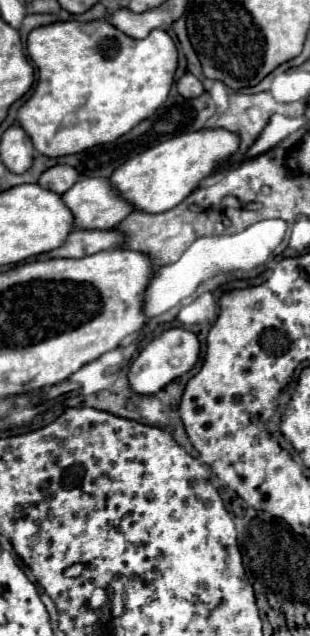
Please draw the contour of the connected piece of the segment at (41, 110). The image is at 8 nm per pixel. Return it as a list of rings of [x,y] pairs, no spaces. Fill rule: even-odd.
[[[106,20],[90,22],[54,22],[38,26],[28,34],[28,56],[38,68],[38,84],[34,94],[18,108],[18,124],[30,136],[34,148],[50,158],[76,154],[96,144],[114,142],[130,132],[138,122],[166,102],[174,72],[178,66],[178,50],[164,30],[152,30],[144,40],[132,40]]]

